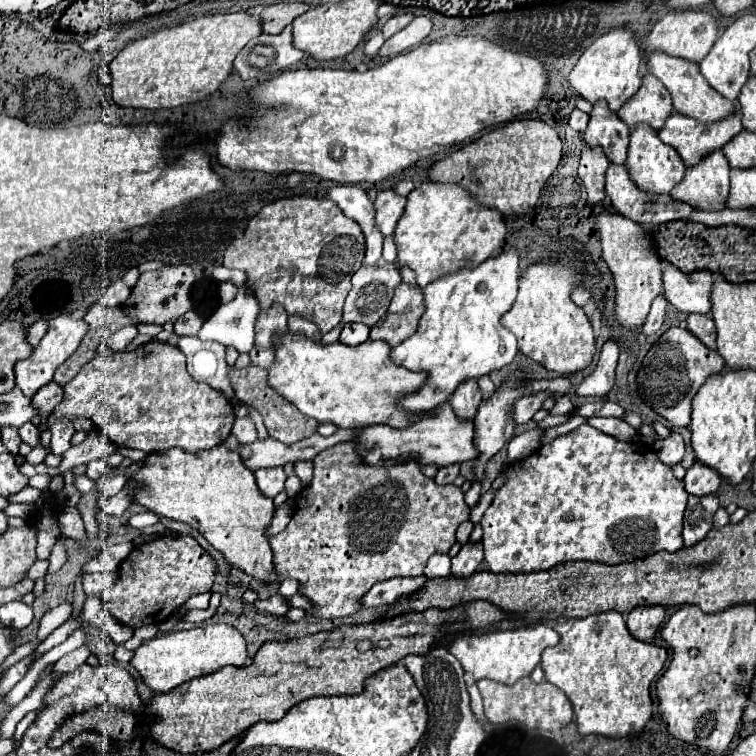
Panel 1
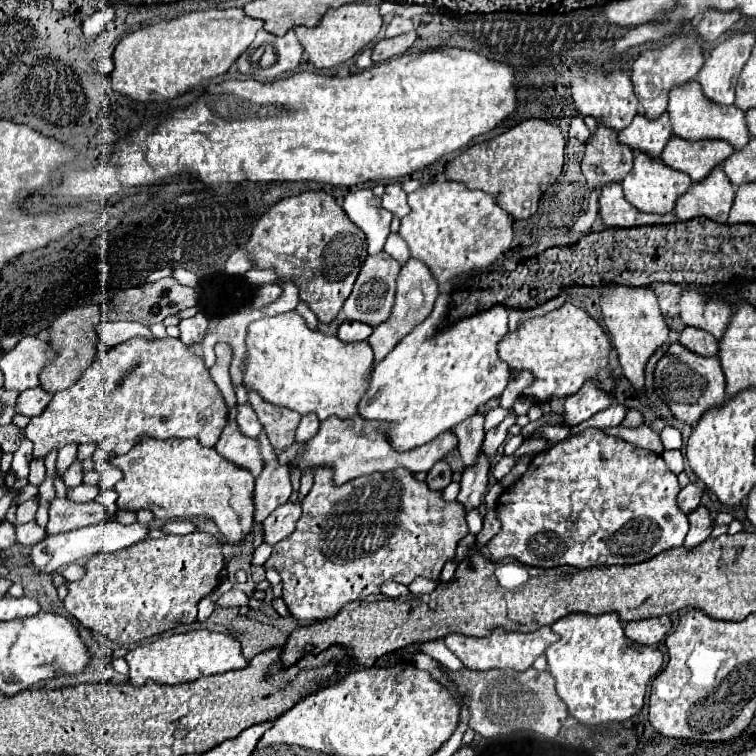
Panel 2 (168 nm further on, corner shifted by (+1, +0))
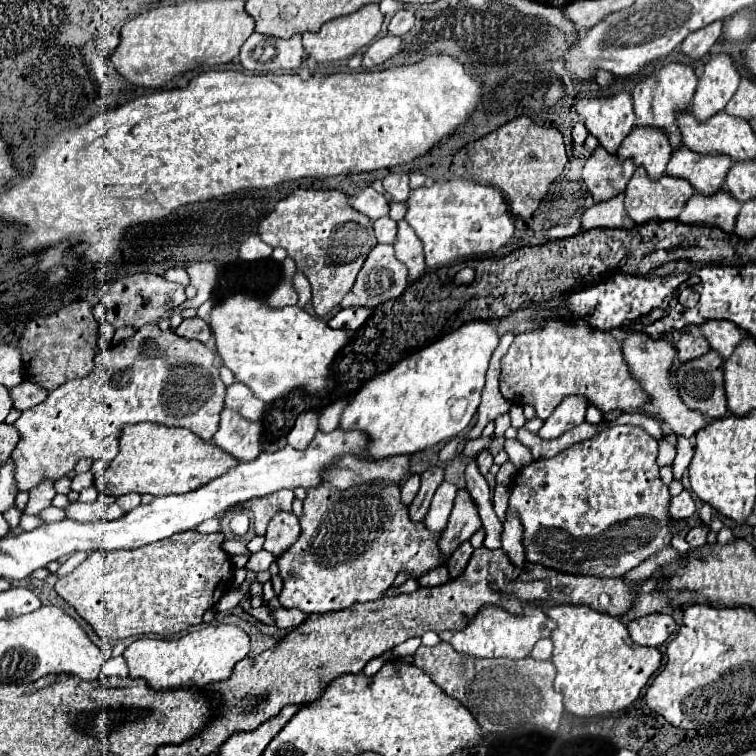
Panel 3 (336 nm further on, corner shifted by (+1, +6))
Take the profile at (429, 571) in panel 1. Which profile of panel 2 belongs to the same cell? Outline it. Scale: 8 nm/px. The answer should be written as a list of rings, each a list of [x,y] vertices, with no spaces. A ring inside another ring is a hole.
[[[419,578],[417,582],[413,582],[411,584],[411,592],[413,594],[429,594],[429,592],[433,592],[435,588],[437,588],[437,580],[427,580],[427,578]]]

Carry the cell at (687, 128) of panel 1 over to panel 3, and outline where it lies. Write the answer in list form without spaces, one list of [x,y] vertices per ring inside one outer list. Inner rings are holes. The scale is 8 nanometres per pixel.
[[[677,146],[671,152],[667,174],[675,178],[685,178],[701,194],[713,194],[723,188],[725,174],[731,168],[727,154],[699,154],[687,146]]]

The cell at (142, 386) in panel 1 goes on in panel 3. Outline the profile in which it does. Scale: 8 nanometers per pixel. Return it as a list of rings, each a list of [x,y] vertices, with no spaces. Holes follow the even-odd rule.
[[[145,324],[131,338],[99,352],[95,356],[95,368],[87,376],[69,380],[51,390],[45,402],[21,414],[15,422],[21,442],[11,454],[17,464],[17,488],[31,490],[43,478],[63,478],[81,458],[113,460],[117,456],[119,436],[125,424],[155,422],[163,426],[181,426],[189,428],[201,440],[211,440],[217,432],[219,414],[225,406],[225,388],[227,386],[221,382],[215,366],[213,350],[197,340],[185,340],[171,330],[161,332],[157,324]]]

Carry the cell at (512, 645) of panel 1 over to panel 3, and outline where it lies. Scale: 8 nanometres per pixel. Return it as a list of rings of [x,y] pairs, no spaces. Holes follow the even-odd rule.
[[[483,606],[481,612],[469,622],[469,626],[461,632],[441,632],[441,640],[449,642],[459,654],[475,656],[475,658],[511,658],[521,660],[527,658],[541,638],[549,638],[555,630],[555,622],[539,608],[539,606],[525,606],[523,616],[511,616],[499,606]]]

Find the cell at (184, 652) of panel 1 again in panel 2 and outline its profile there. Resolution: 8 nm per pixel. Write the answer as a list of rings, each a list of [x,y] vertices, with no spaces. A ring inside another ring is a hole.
[[[209,630],[181,632],[169,638],[159,638],[155,642],[141,644],[129,650],[125,660],[129,664],[129,682],[133,686],[141,686],[147,680],[175,686],[175,684],[193,682],[201,676],[225,674],[225,672],[241,670],[247,666],[247,660],[243,658],[243,652],[241,652],[241,644],[235,638],[231,638],[229,634],[219,634]]]

